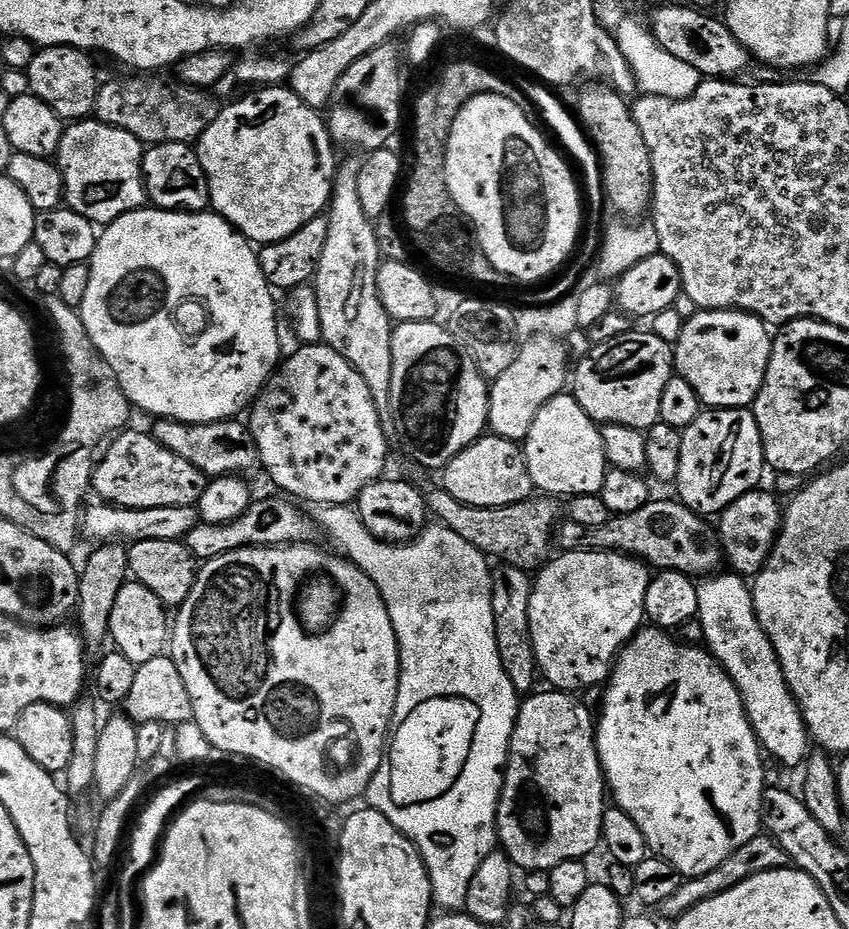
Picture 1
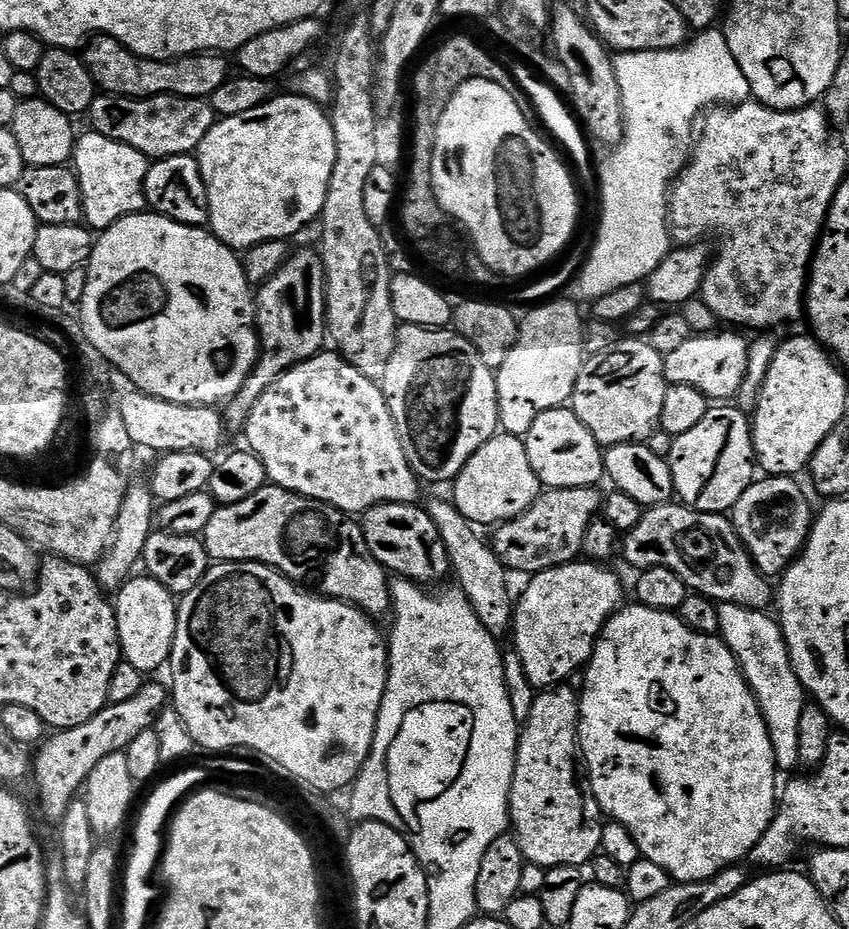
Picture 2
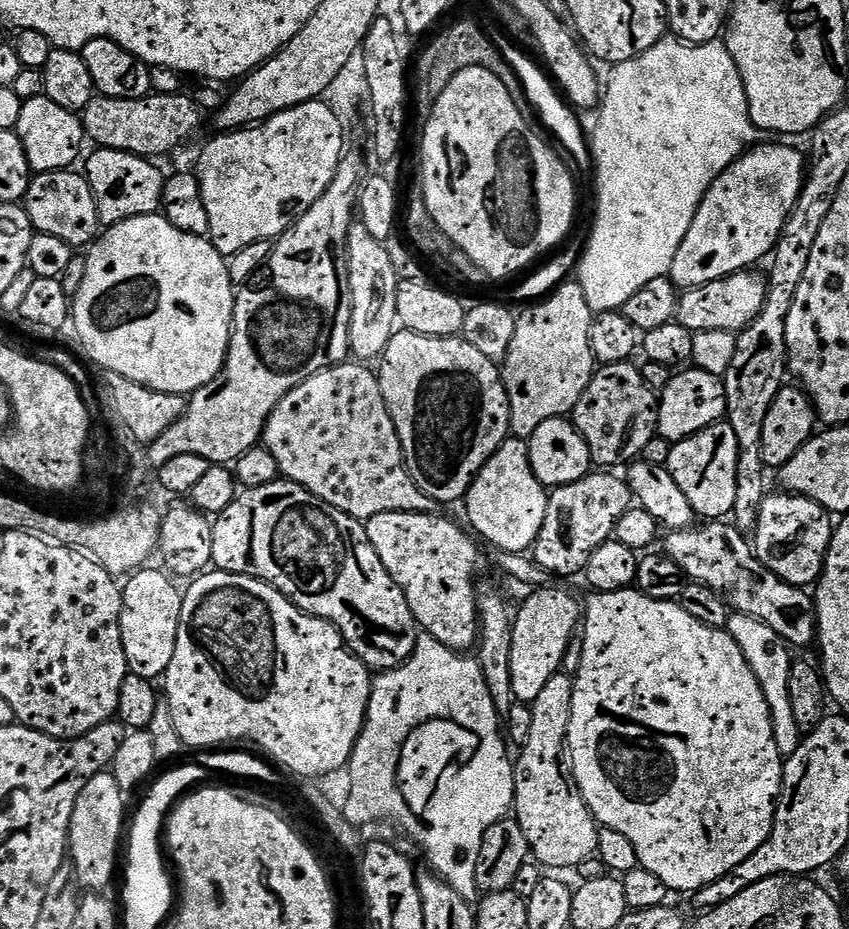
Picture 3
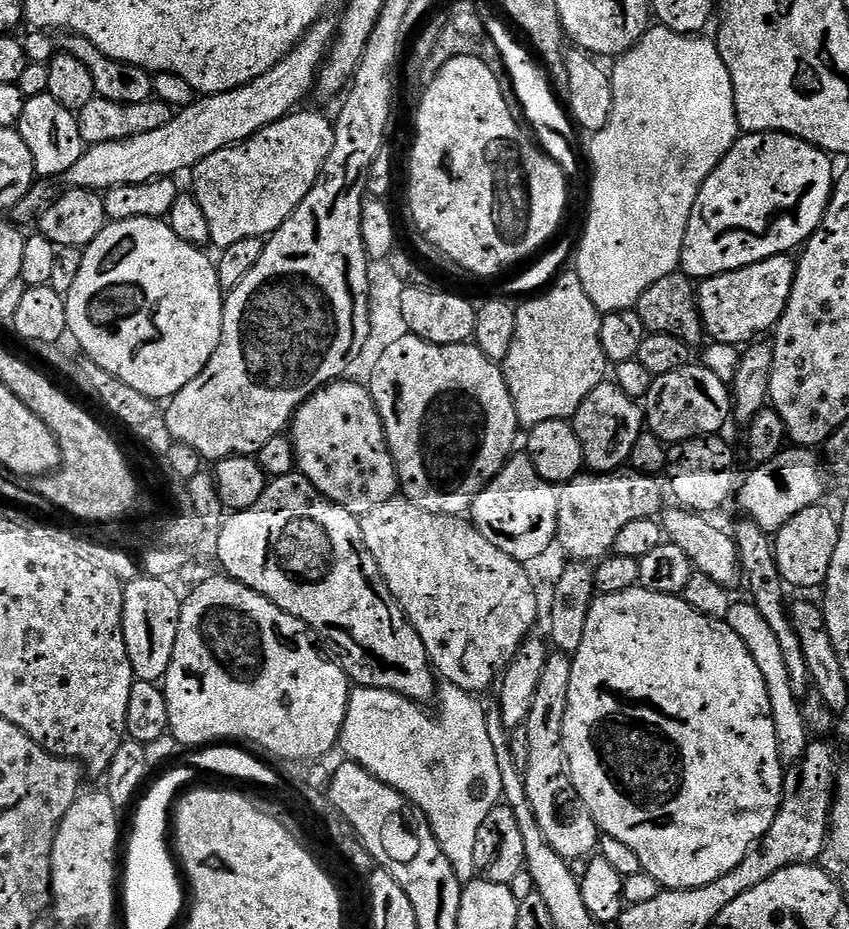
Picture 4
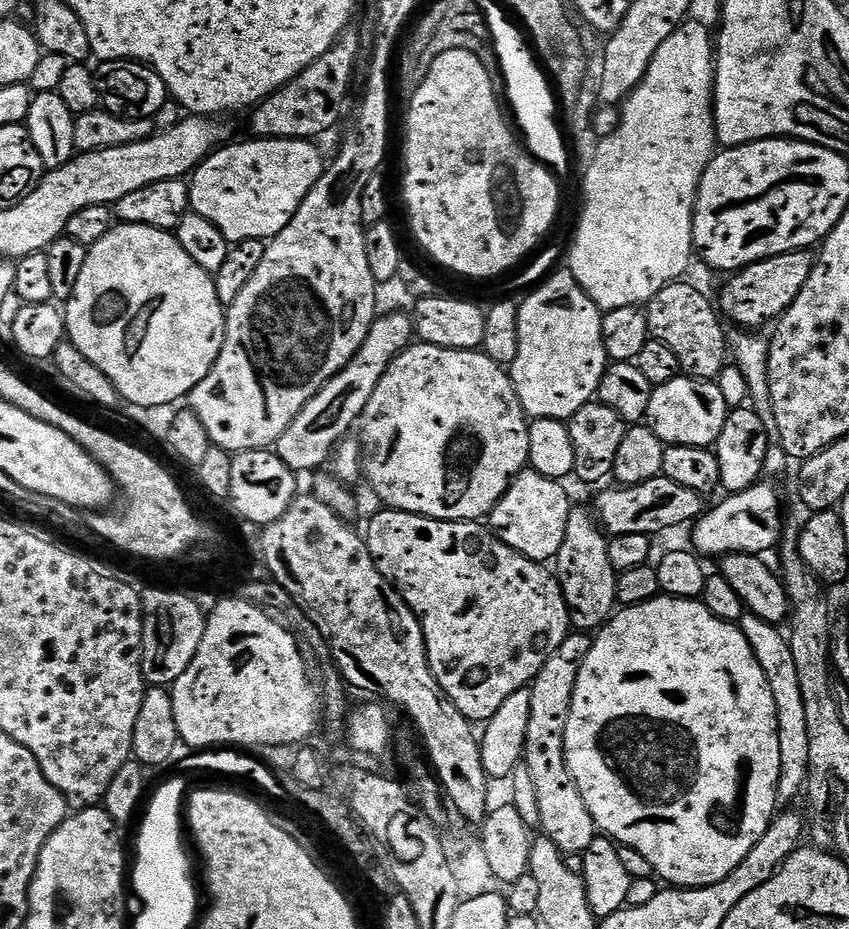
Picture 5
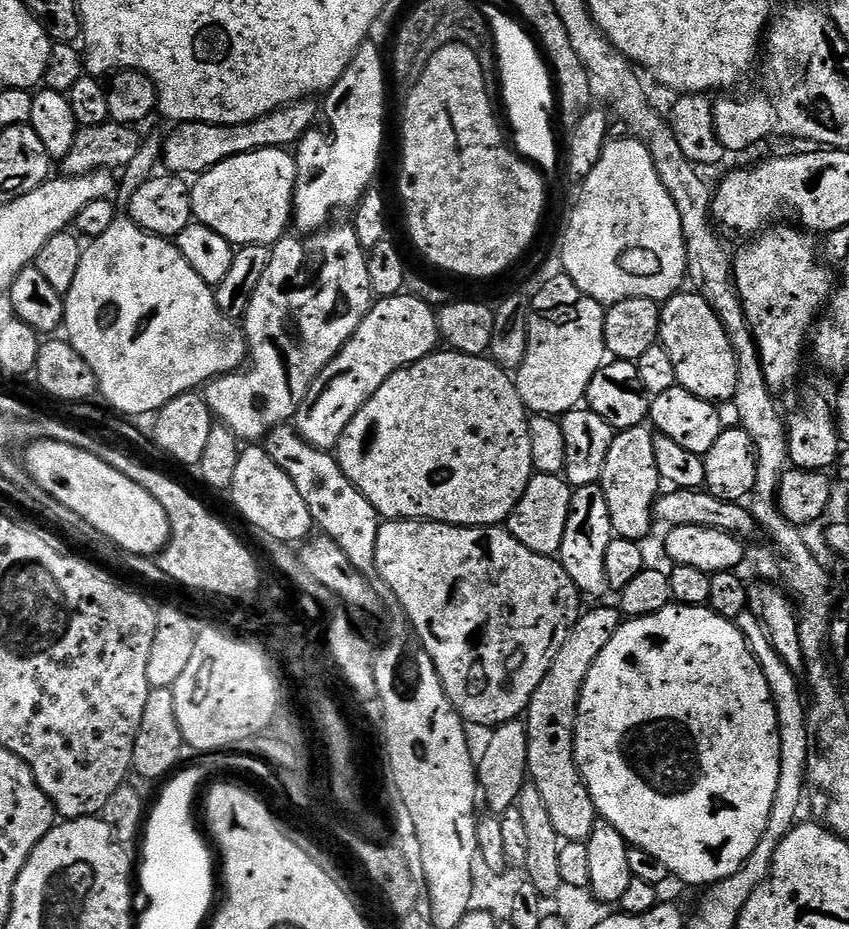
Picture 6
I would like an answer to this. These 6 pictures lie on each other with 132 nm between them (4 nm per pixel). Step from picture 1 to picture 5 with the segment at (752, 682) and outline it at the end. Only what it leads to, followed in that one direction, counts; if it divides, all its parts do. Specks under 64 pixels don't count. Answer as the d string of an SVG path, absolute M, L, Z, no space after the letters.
M745 614L738 621L740 633L750 642L766 682L770 682L770 694L774 694L774 706L778 714L778 758L780 777L776 799L781 805L788 806L796 795L805 791L810 770L810 733L806 727L806 705L802 702L802 690L798 683L798 670L794 666L794 654L788 645L788 636L780 633L777 625L762 618Z

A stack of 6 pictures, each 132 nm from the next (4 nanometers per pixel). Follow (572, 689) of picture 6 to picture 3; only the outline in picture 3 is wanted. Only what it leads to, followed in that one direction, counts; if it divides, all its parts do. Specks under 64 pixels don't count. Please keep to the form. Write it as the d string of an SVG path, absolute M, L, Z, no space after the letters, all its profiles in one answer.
M558 674L554 678L550 678L550 682L546 682L545 688L538 693L538 698L534 698L534 702L530 706L532 709L530 738L519 749L520 757L517 755L514 760L516 774L514 818L526 834L531 855L548 870L560 870L556 868L579 869L582 862L596 856L598 834L600 833L600 828L592 817L591 810L586 806L582 794L570 783L569 777L566 775L565 765L564 768L560 765L560 755L565 755L568 742L573 683L573 677L563 674Z

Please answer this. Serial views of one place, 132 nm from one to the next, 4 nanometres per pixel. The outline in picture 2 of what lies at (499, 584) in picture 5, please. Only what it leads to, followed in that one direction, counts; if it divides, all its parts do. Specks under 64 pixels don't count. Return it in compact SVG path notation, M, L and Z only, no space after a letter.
M419 503L374 506L369 512L363 513L362 527L370 554L374 554L376 561L389 573L417 582L449 575L446 546L442 546L438 526L434 526L430 514Z

